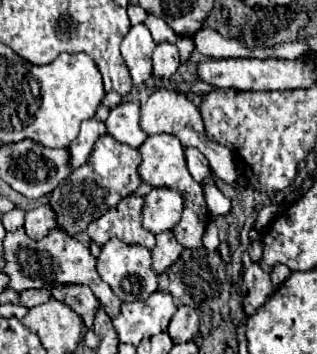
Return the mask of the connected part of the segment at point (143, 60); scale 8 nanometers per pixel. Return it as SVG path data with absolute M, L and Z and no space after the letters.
M144 23L134 25L122 41L122 57L130 71L134 85L140 85L152 77L152 51L156 43Z

